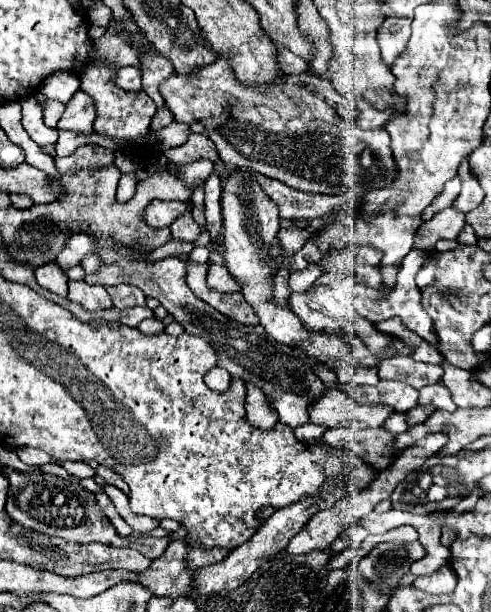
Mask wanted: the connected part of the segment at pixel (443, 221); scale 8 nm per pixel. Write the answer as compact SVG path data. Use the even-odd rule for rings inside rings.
M447 207L435 213L431 221L423 223L423 229L427 235L425 235L425 245L421 245L421 251L431 251L435 247L435 241L439 241L441 237L455 239L461 233L463 225L465 225L463 215L453 207Z

